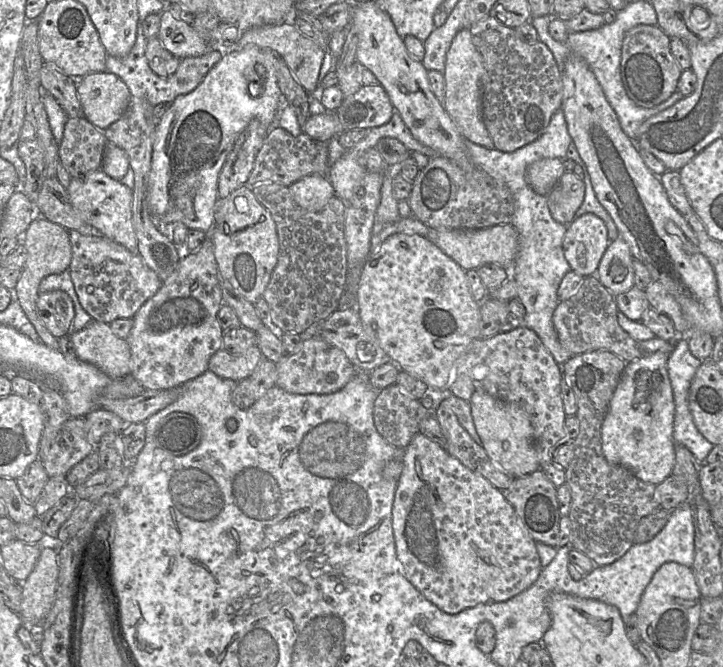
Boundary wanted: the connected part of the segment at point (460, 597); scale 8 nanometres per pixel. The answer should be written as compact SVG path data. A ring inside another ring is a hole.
M421 432L404 449L403 470L392 508L392 528L396 555L407 580L448 614L458 614L480 604L507 601L532 586L543 568L536 541L521 526L503 492Z

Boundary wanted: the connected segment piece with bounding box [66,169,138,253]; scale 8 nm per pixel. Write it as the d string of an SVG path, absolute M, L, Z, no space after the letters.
M98 169L81 178L72 178L66 191L73 208L86 223L96 228L104 237L124 246L132 253L138 253L132 220L133 193L130 187Z

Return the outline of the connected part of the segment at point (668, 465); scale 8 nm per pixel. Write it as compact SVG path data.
M658 350L626 362L602 423L602 451L606 460L612 465L627 468L641 481L655 486L672 475L675 463L676 444L673 439L675 404L667 371L670 353Z

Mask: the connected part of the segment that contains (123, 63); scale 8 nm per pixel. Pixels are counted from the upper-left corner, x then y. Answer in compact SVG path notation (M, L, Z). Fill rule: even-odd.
M139 23L136 42L129 54L124 57L115 57L107 54L106 71L104 72L117 75L127 85L132 98L144 99L153 107L164 102L172 103L179 95L193 91L225 53L225 50L213 49L201 56L185 57L180 60L180 65L174 74L168 77L160 77L149 66L146 57L146 45L147 38L144 36L143 29Z

